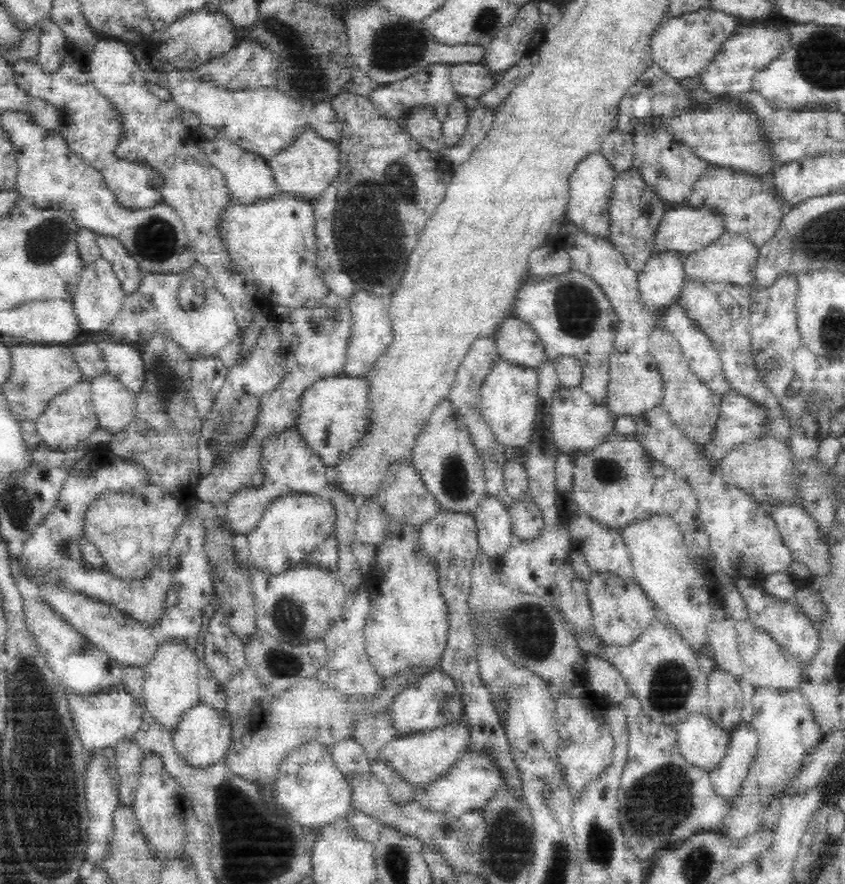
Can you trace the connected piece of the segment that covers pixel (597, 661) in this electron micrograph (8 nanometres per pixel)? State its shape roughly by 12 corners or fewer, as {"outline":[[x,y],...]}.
{"outline":[[586,656],[586,683],[602,698],[628,696],[620,673],[601,657]]}

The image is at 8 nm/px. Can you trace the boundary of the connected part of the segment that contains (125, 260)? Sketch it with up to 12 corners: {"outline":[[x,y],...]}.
{"outline":[[92,231],[124,299],[135,297],[144,272],[114,236]]}

